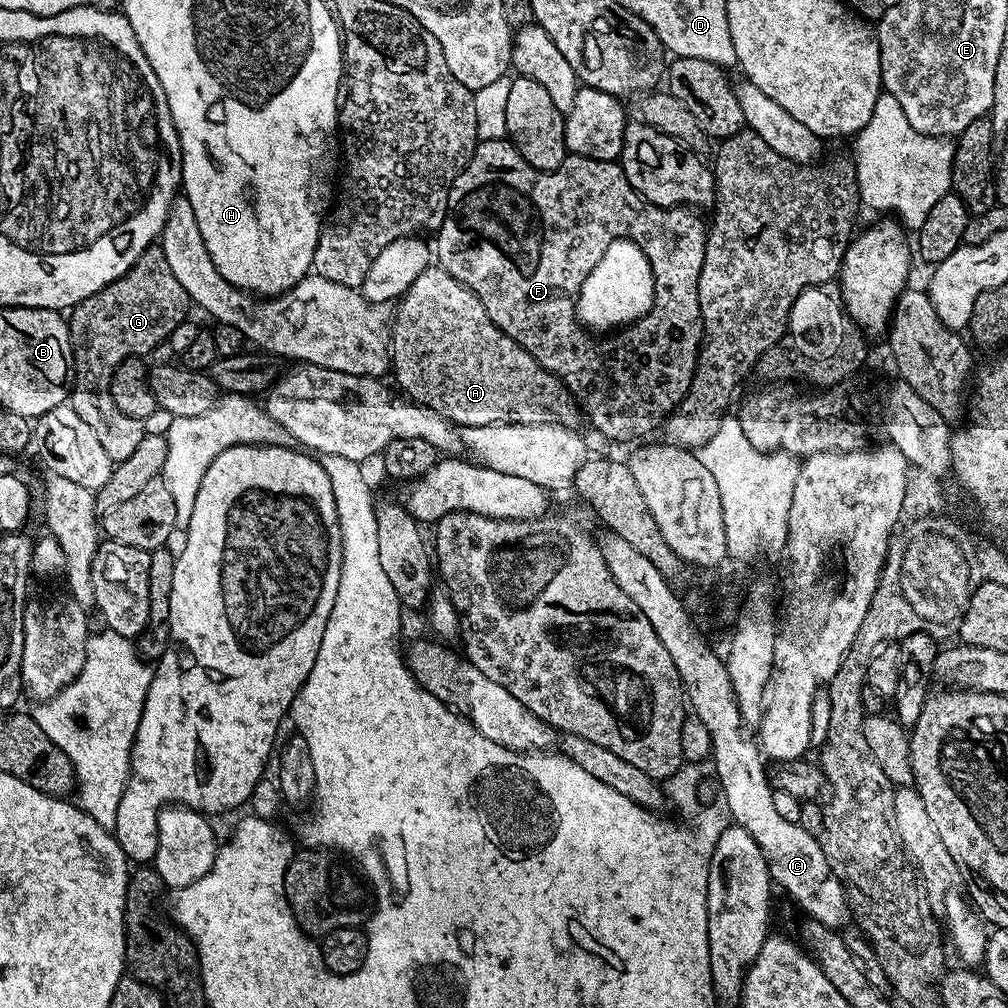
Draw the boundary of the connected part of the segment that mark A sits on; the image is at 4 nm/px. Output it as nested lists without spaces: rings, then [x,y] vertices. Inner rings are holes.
[[[430,266],[426,270],[422,270],[422,274],[418,274],[418,278],[414,278],[414,282],[405,290],[404,295],[399,297],[396,306],[396,312],[394,308],[394,319],[390,324],[390,372],[391,375],[396,375],[397,385],[395,384],[395,387],[407,399],[422,405],[424,408],[434,410],[438,415],[444,416],[447,420],[451,420],[457,426],[486,426],[487,424],[561,424],[567,428],[579,429],[581,427],[581,405],[578,403],[577,398],[568,391],[567,386],[554,373],[547,372],[534,357],[526,354],[526,350],[522,350],[522,346],[518,346],[514,342],[514,338],[510,338],[502,330],[498,330],[498,326],[494,326],[494,322],[490,322],[490,314],[486,314],[486,310],[478,297],[465,284],[455,280],[445,268]]]

